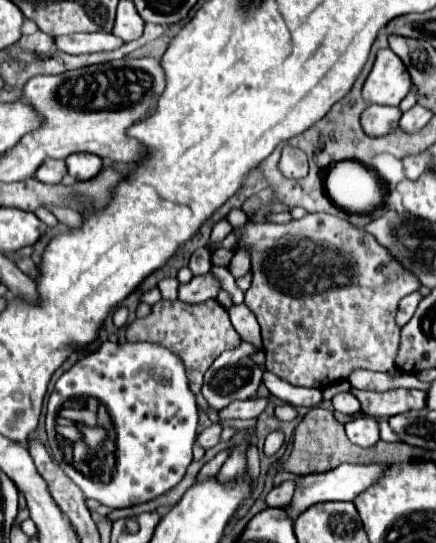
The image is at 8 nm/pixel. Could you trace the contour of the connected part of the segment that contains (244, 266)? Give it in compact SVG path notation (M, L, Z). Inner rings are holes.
M240 248L235 253L231 259L228 266L229 271L233 274L235 279L244 276L251 269L251 257L249 251Z

